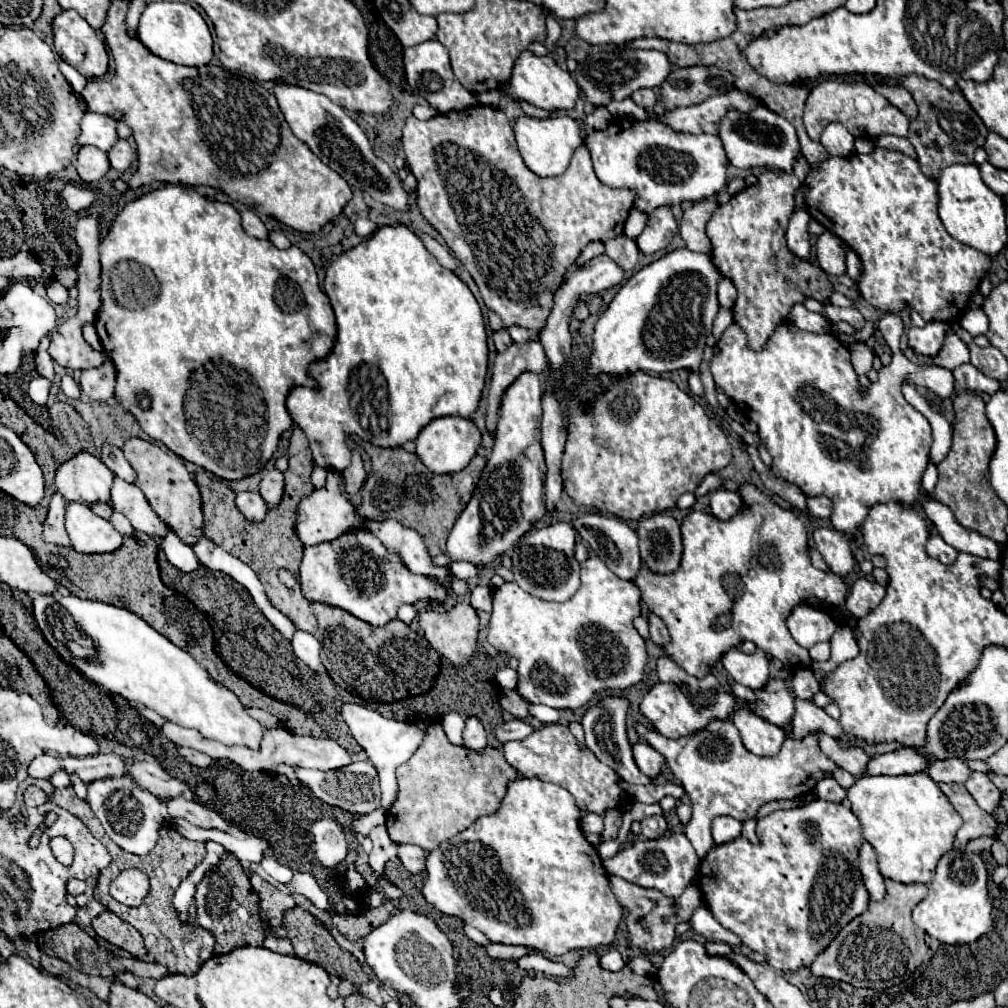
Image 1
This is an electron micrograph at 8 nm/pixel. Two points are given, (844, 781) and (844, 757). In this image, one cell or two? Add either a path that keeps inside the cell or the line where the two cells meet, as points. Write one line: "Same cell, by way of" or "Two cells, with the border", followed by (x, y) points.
Two cells, with the border (837, 767), (844, 768), (844, 770), (850, 772), (850, 774), (852, 774), (852, 776), (855, 776), (857, 779)

